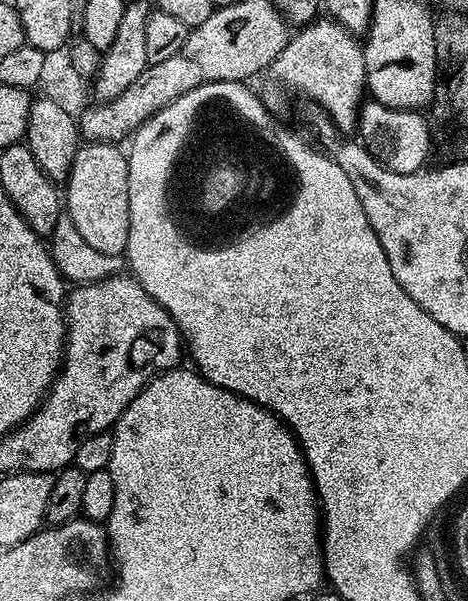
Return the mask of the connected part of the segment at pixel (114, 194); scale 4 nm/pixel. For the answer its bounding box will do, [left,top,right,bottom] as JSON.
[66,141,130,255]

